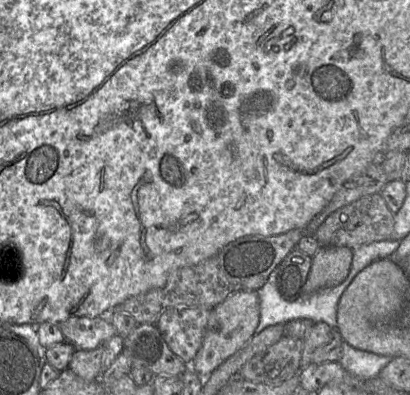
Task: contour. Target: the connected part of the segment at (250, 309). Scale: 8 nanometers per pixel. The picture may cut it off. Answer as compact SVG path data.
M257 290L238 291L229 295L222 303L211 310L208 330L203 338L202 346L190 366L201 377L208 377L257 333L259 319L260 305Z

